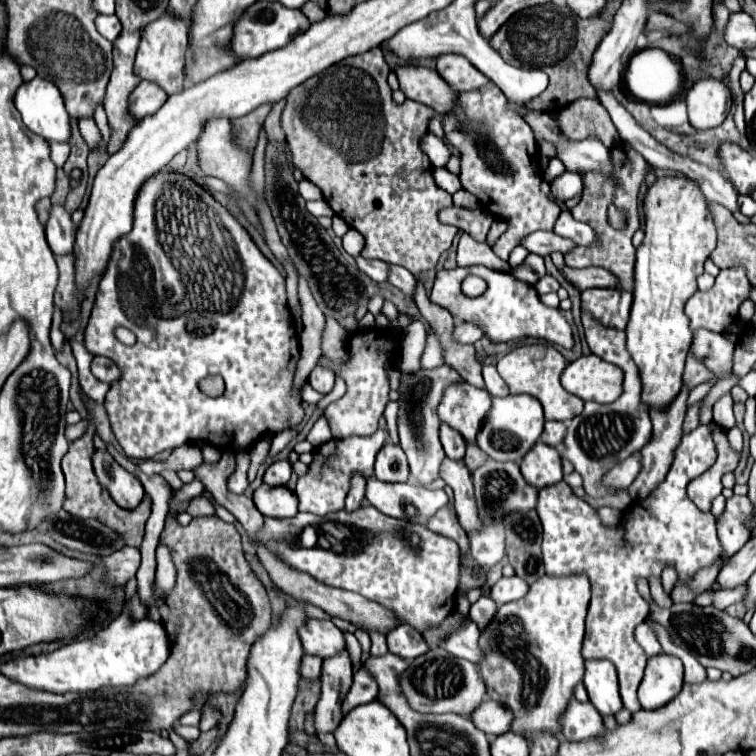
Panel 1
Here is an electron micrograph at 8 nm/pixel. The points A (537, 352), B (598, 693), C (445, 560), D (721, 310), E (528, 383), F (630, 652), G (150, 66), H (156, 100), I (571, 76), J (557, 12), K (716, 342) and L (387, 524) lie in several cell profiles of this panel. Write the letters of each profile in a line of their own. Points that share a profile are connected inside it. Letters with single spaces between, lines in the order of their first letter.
A E
B
C L
D
F
G
H
I J
K

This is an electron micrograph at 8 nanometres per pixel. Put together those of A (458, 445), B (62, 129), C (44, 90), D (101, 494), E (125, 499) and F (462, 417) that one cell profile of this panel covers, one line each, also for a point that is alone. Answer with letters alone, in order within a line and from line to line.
A
B C
D
E
F

